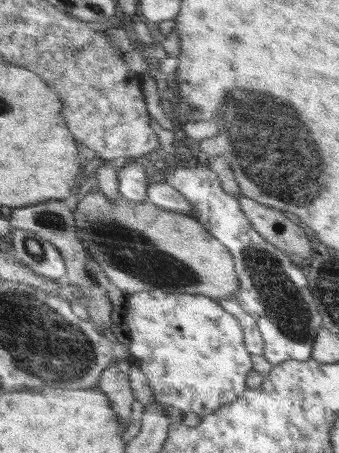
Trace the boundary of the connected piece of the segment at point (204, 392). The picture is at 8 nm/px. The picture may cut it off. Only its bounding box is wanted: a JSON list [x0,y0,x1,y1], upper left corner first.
[120,290,252,418]

